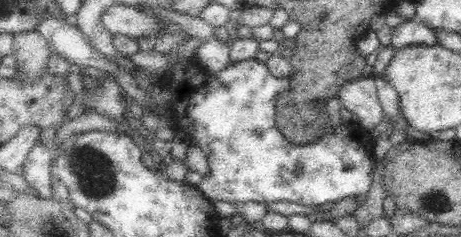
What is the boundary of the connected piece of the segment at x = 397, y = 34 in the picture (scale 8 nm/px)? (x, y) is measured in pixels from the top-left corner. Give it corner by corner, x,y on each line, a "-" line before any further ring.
414,19
403,20
393,28
390,44
395,49
401,49
413,45
437,45
438,42
431,27

